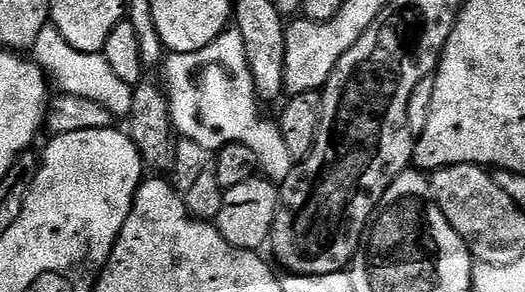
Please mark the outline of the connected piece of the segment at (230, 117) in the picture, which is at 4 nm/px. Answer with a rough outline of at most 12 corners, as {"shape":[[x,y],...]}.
{"shape":[[231,27],[168,52],[165,92],[180,138],[244,145],[268,181],[293,158],[263,117]]}

